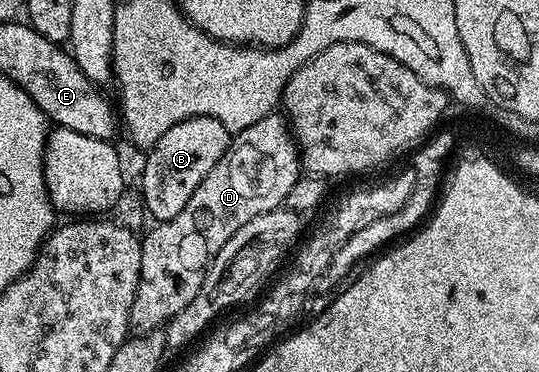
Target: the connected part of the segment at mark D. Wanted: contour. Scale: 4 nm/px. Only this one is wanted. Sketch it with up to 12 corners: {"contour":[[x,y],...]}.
{"contour":[[282,113],[234,135],[173,220],[142,235],[131,309],[166,327],[229,236],[300,176]]}

